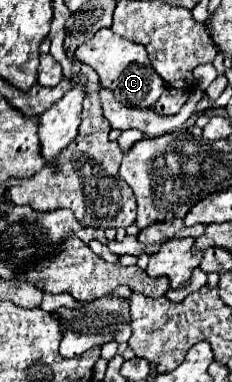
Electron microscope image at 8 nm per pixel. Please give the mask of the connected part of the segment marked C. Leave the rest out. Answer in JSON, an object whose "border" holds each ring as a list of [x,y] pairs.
{"border":[[[99,29],[89,43],[81,45],[75,51],[75,59],[95,69],[95,73],[99,75],[101,87],[111,89],[117,101],[121,101],[125,107],[151,107],[165,91],[165,83],[153,71],[145,47],[115,35],[111,29]]]}

